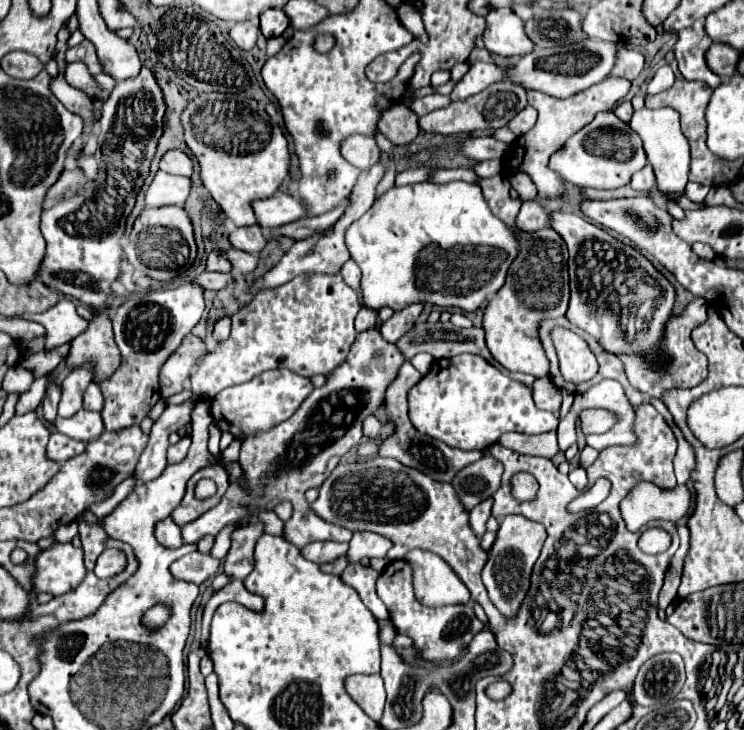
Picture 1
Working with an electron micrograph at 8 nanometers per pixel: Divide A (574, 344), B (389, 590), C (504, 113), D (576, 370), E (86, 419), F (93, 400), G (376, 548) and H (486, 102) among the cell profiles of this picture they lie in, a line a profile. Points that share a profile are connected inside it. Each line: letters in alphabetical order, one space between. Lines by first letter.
A D
B
C H
E
F
G

